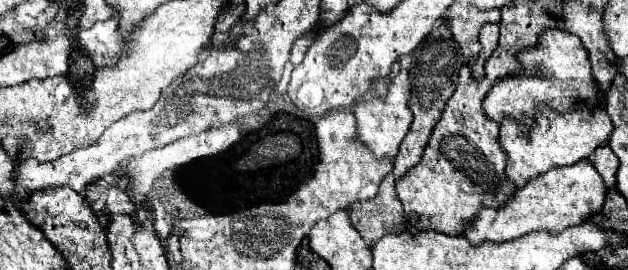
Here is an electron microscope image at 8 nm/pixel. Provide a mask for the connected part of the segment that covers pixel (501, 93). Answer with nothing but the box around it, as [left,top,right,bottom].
[482,28,602,130]

